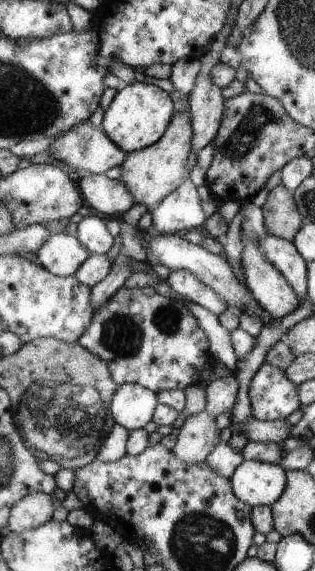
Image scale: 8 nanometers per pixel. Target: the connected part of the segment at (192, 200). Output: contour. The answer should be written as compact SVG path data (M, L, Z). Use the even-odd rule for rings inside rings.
M191 153L187 180L162 203L149 211L152 218L152 233L172 235L178 231L204 231L206 213L202 209L198 189L190 179L190 169L196 165L196 161L197 155Z

